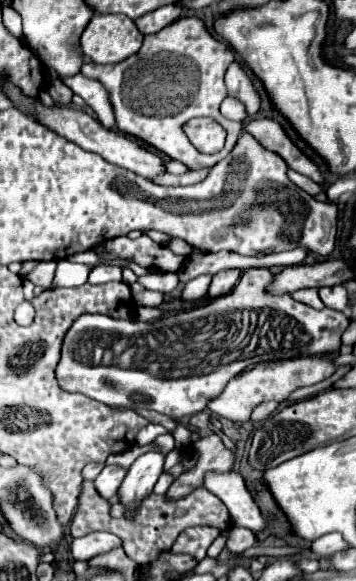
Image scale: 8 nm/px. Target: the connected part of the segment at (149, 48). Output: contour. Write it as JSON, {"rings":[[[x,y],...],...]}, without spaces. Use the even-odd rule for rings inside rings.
{"rings":[[[179,18],[173,26],[167,26],[155,34],[145,36],[141,50],[123,62],[101,66],[83,64],[81,74],[101,80],[109,88],[111,104],[117,116],[117,128],[129,136],[135,136],[173,160],[187,164],[191,170],[215,166],[235,146],[243,124],[231,122],[221,116],[219,106],[227,98],[223,82],[227,66],[235,60],[235,50],[221,38],[211,36],[207,22],[199,18]],[[183,116],[209,116],[227,130],[225,148],[219,154],[199,154],[199,150],[183,134]]]}

